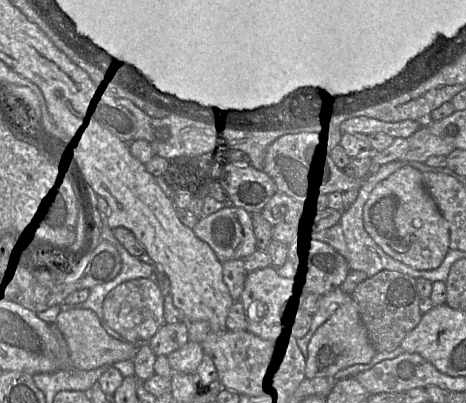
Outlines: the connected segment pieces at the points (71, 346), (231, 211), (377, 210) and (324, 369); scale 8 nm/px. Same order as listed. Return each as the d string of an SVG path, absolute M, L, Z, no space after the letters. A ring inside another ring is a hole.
M90 309L61 311L55 324L67 343L71 367L76 370L93 370L101 366L112 366L119 361L133 359L138 349L137 345L110 336L101 325L97 314Z
M231 204L199 219L192 230L212 248L221 263L242 260L256 250L252 215Z
M410 166L400 168L376 185L364 205L363 224L383 252L415 270L438 268L450 250L448 223L427 192L422 172Z
M351 298L343 304L324 323L310 340L306 378L333 378L333 376L347 367L355 364L368 364L377 351L369 341L367 331L361 320L357 303Z

